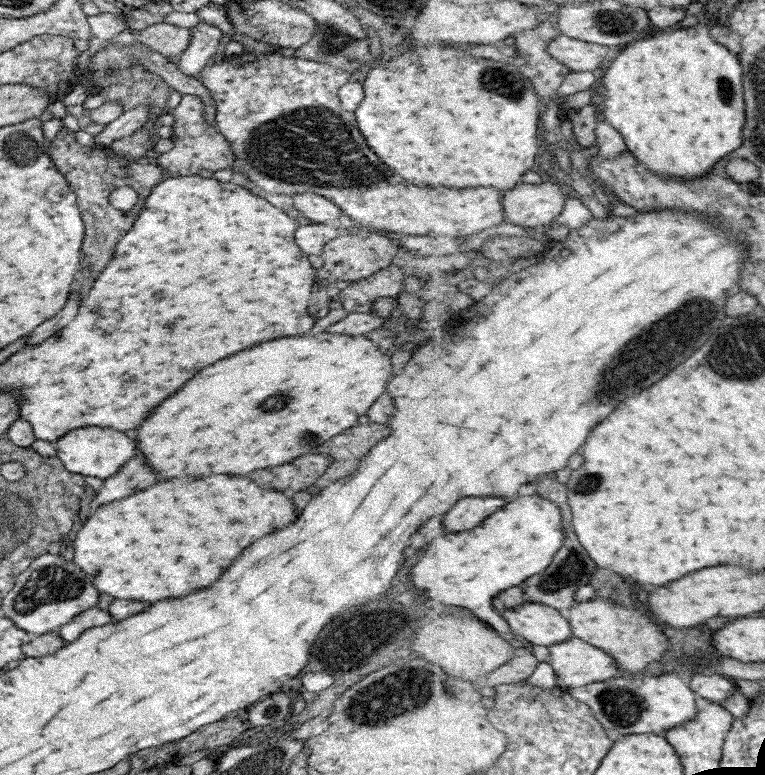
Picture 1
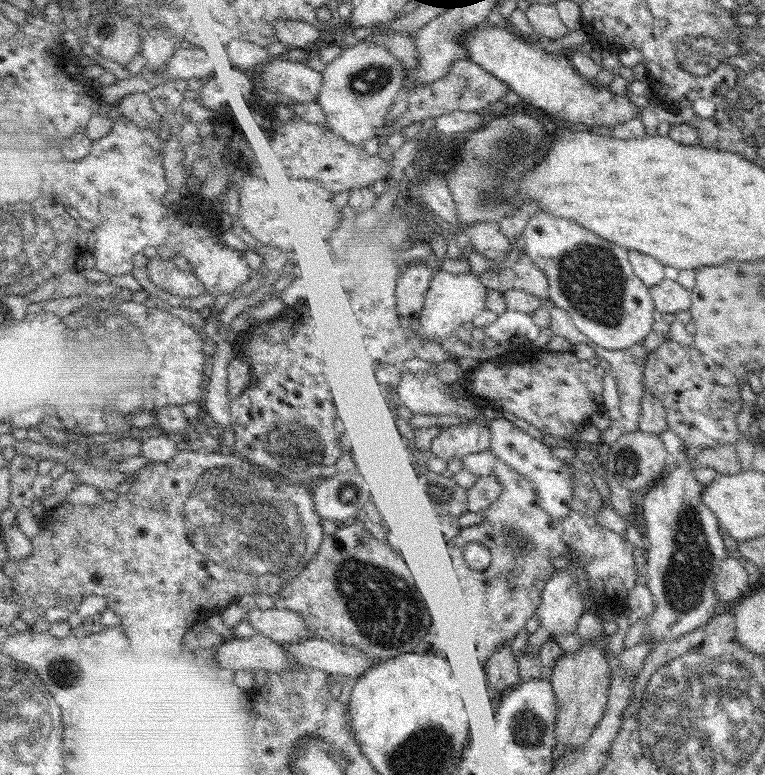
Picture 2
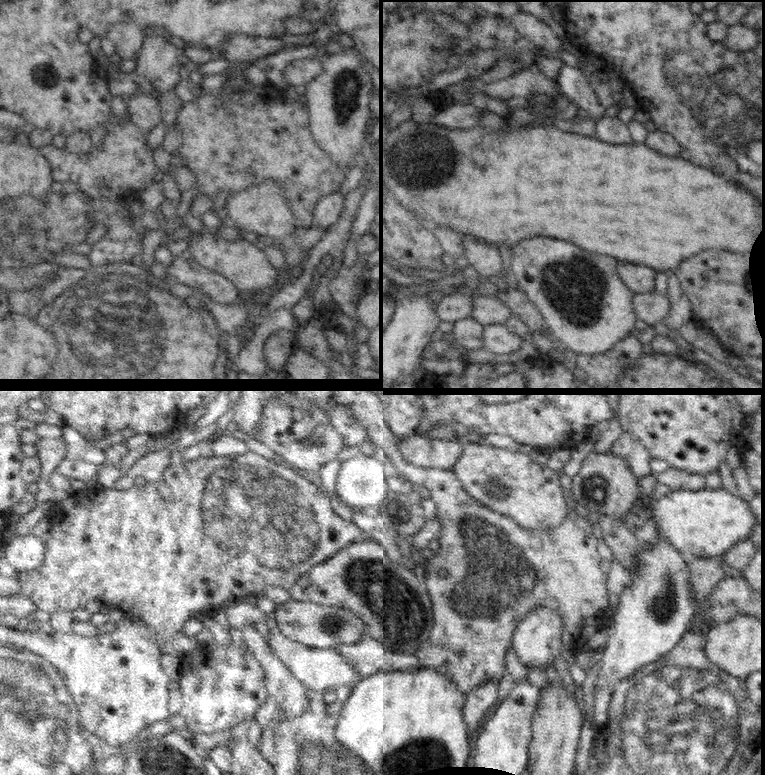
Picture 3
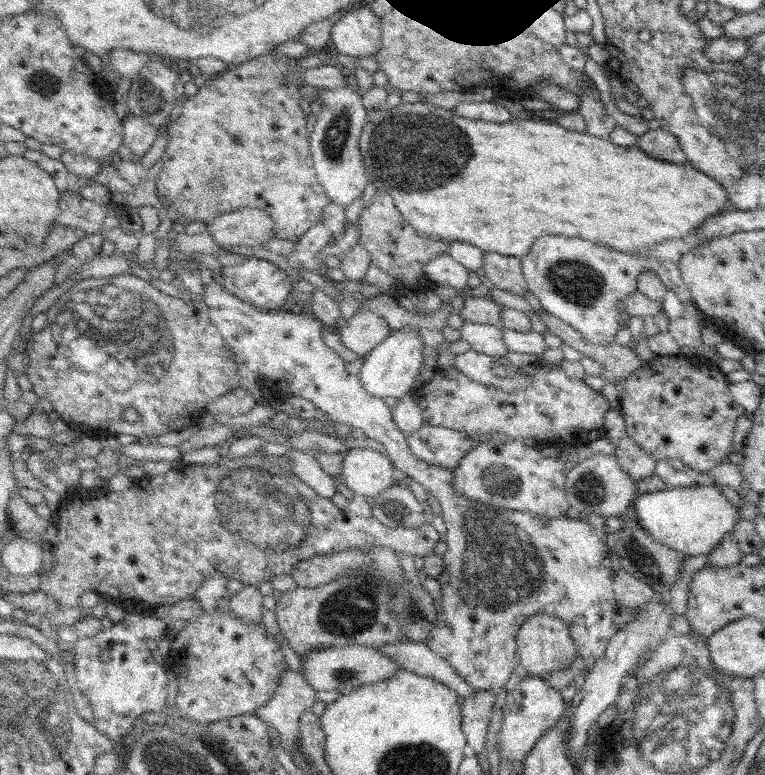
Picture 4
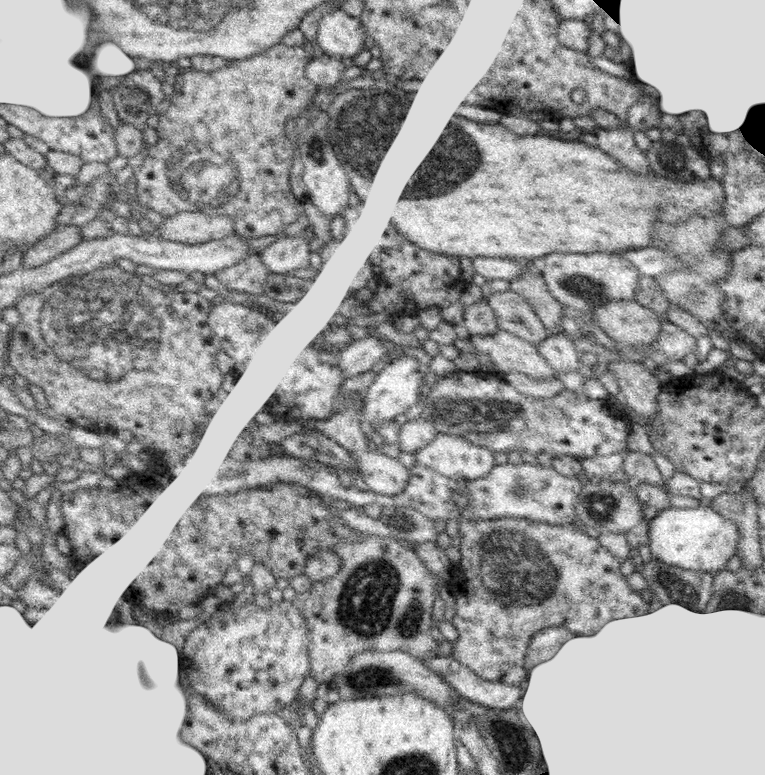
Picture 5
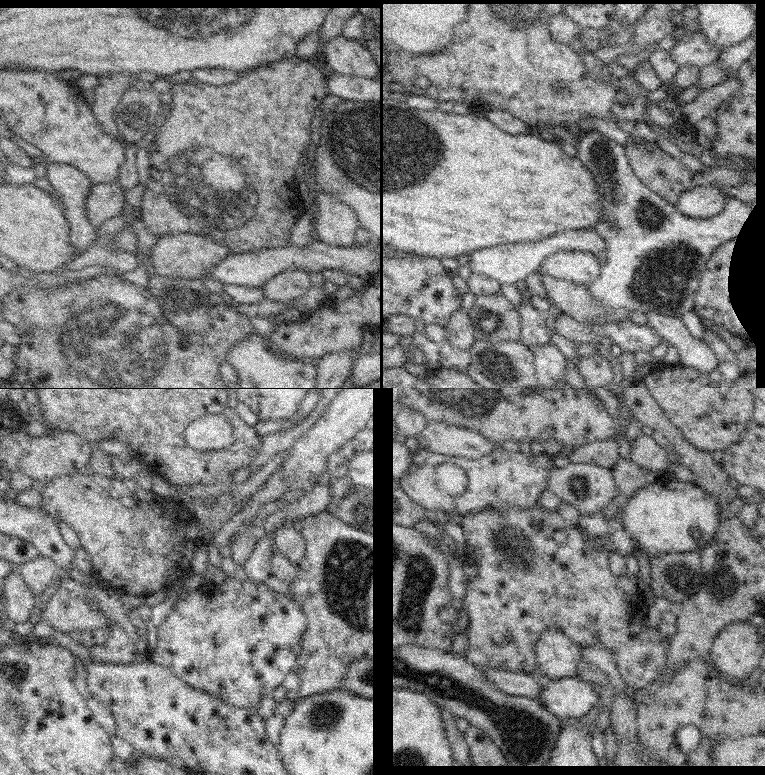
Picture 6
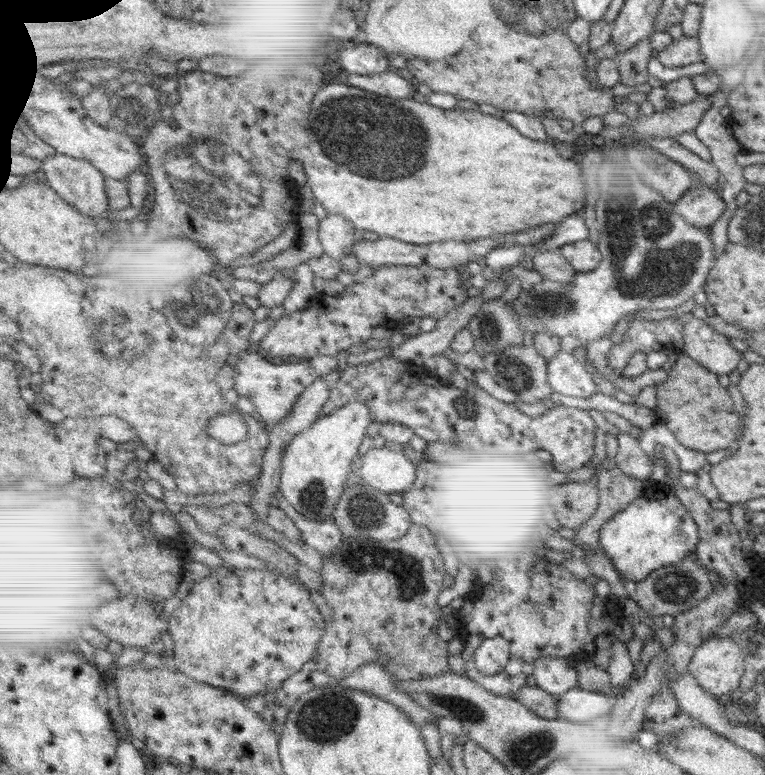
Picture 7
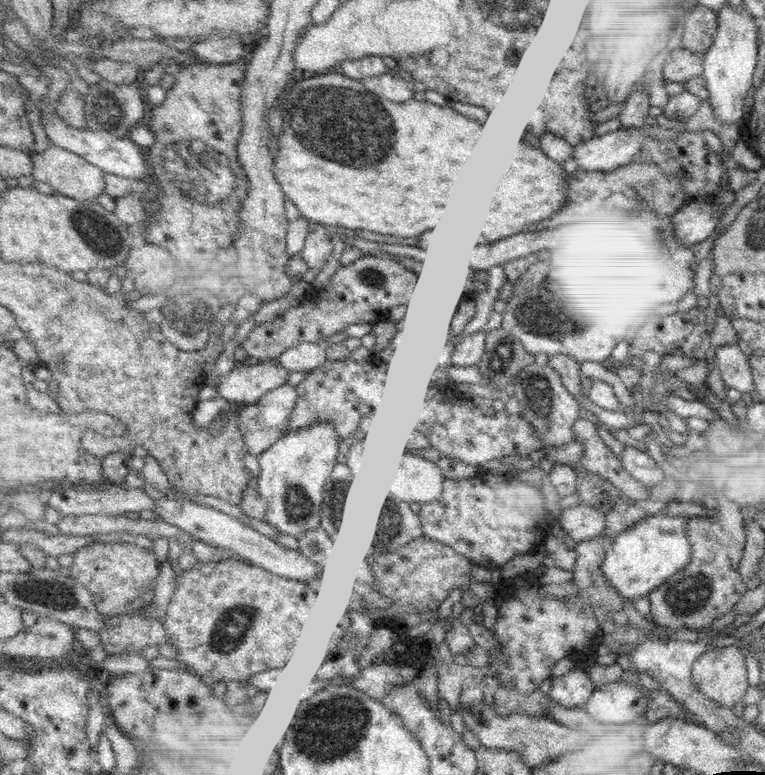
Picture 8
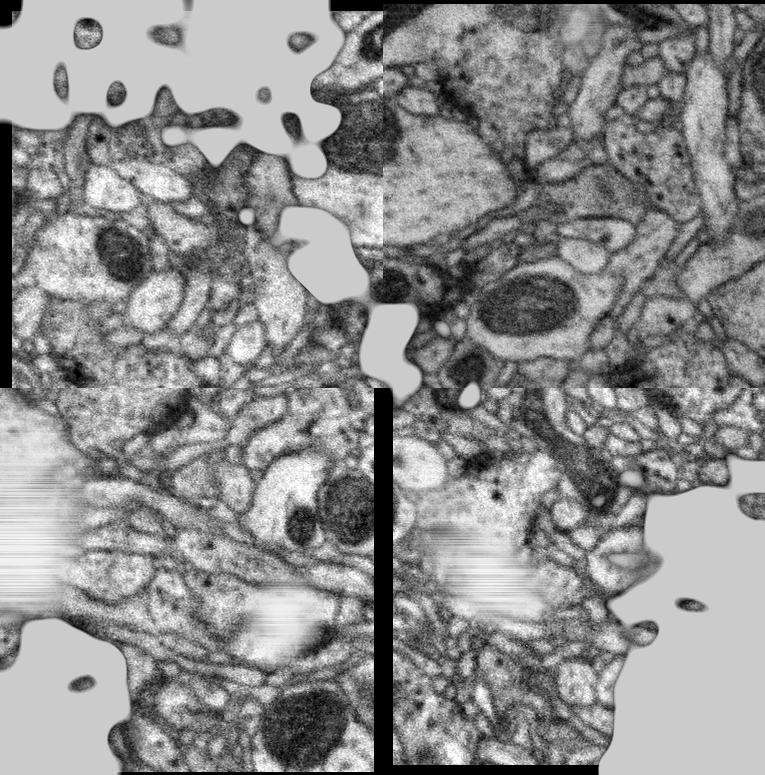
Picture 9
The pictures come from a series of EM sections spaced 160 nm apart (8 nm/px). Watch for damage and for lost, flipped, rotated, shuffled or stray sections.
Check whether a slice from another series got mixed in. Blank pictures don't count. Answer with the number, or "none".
1

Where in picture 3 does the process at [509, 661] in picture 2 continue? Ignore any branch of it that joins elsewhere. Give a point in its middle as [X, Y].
[479, 702]

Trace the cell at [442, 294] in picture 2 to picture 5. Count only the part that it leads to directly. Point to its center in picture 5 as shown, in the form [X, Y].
[399, 385]

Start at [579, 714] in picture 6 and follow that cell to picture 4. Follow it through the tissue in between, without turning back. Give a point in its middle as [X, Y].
[533, 709]

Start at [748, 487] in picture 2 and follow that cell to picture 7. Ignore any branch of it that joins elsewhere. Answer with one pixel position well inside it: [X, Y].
[657, 530]

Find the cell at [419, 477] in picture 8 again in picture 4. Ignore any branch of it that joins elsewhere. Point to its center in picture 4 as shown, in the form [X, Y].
[370, 474]

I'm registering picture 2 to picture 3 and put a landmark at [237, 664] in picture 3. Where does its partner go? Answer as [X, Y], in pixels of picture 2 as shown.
[228, 665]

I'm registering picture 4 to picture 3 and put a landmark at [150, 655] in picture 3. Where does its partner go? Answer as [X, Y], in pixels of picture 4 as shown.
[150, 652]

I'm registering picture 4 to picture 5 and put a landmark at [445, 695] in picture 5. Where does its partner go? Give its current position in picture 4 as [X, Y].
[441, 693]

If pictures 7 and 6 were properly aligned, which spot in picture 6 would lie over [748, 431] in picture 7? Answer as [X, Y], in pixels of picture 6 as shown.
[758, 422]

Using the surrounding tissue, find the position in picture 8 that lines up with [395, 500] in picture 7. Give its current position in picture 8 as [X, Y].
[410, 506]

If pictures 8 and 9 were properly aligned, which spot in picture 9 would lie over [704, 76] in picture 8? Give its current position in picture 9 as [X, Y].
[689, 73]

